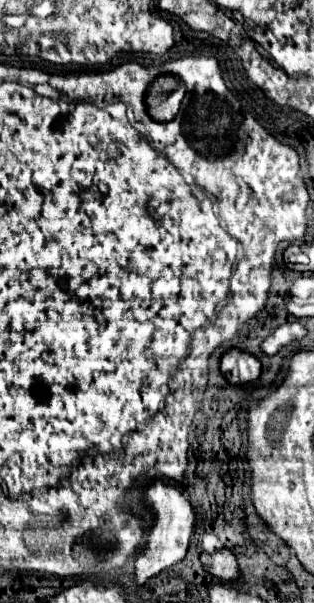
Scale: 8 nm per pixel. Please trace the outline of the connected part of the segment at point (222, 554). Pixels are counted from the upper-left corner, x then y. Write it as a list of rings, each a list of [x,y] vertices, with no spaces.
[[[217,549],[215,553],[201,553],[201,565],[221,581],[239,581],[237,557],[227,549]]]

